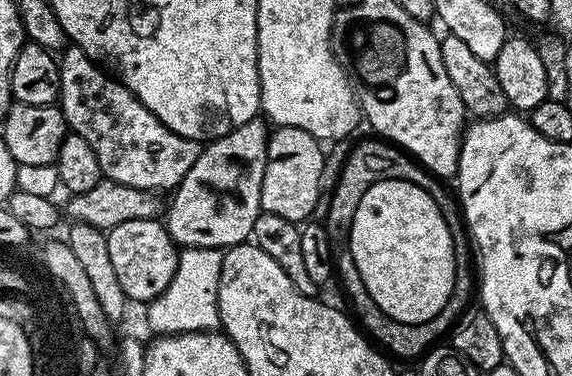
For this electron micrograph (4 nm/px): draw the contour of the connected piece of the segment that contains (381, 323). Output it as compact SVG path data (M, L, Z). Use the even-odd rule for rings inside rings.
M437 192L439 200L435 200L435 204L443 204L447 208L447 214L443 214L443 220L447 220L447 228L451 232L451 244L455 248L455 288L451 292L451 296L447 300L447 304L443 308L443 312L439 312L439 316L435 316L431 320L427 320L418 326L404 326L399 320L389 318L375 304L375 300L371 300L371 296L367 292L367 288L363 284L363 280L359 276L359 268L355 268L355 264L345 264L339 268L339 282L345 285L345 294L349 297L349 302L353 305L352 313L355 315L356 321L359 323L360 329L386 355L397 358L414 358L420 359L438 340L450 333L454 322L461 317L461 311L470 305L469 293L475 290L475 270L469 267L469 250L471 254L471 235L465 225L465 215L461 213L458 199L452 193L445 198L441 198L441 194Z

